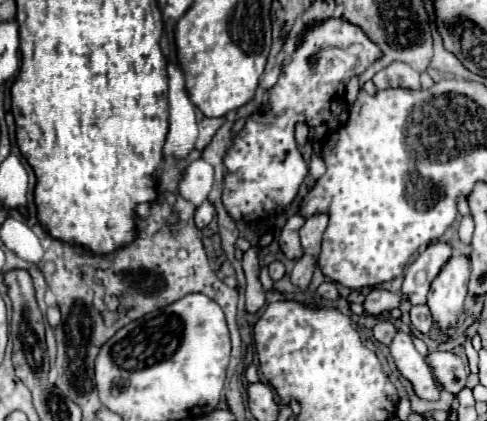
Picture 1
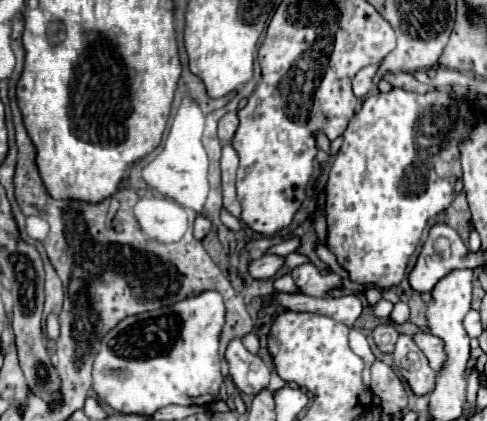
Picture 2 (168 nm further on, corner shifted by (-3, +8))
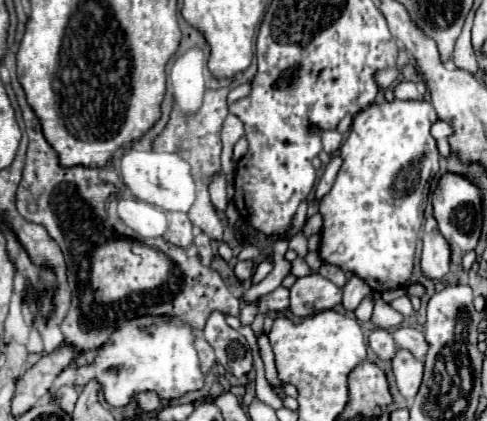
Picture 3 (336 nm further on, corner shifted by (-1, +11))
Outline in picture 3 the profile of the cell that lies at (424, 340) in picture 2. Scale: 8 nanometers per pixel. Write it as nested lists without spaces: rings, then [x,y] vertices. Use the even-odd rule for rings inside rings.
[[[399,327],[393,333],[393,341],[397,349],[407,349],[411,351],[417,359],[425,359],[427,353],[427,343],[421,331],[417,331],[415,327]]]

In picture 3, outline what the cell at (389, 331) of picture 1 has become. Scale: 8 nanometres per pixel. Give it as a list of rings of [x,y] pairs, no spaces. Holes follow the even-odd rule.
[[[375,329],[369,335],[369,347],[381,361],[391,361],[395,357],[395,343],[387,329]]]

